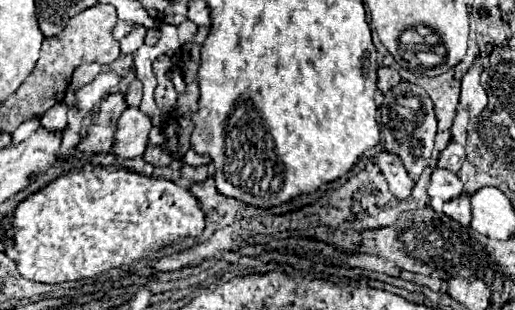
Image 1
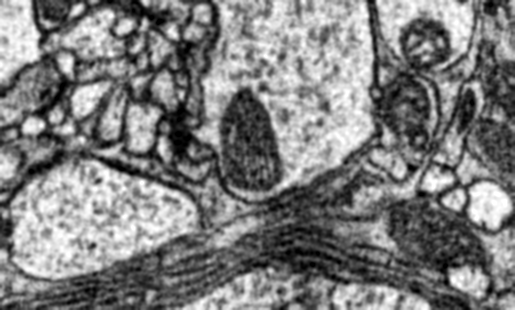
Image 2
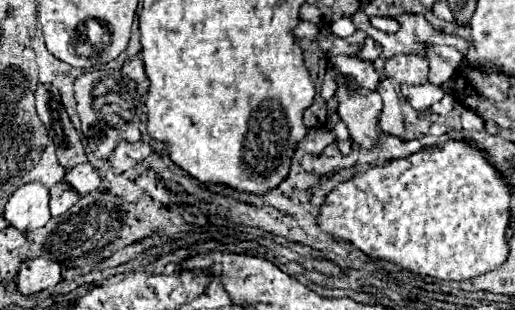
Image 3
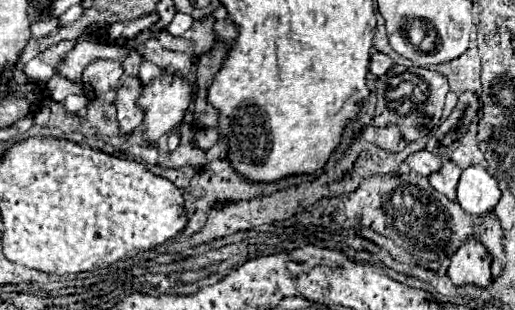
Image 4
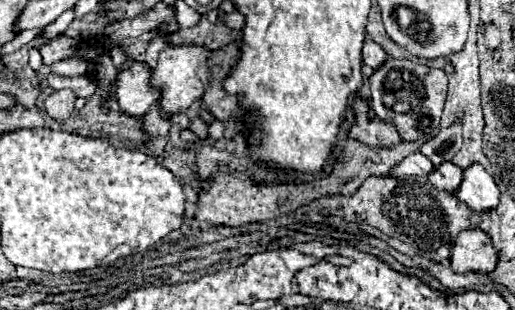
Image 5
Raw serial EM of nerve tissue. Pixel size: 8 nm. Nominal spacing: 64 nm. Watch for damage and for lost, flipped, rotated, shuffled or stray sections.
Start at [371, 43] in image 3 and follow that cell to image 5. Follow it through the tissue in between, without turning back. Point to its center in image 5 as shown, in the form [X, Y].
[183, 72]

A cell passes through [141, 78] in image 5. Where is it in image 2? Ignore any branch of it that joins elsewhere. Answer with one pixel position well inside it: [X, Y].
[110, 124]

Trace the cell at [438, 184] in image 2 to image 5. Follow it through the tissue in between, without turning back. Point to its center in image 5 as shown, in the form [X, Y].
[417, 165]

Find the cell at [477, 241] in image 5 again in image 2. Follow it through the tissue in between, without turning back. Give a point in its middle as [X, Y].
[471, 280]

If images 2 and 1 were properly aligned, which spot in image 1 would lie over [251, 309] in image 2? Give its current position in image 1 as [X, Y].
[251, 306]

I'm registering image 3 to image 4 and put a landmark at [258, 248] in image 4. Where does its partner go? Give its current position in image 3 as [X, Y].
[255, 245]

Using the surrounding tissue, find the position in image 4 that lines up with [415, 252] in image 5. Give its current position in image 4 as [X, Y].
[414, 253]

